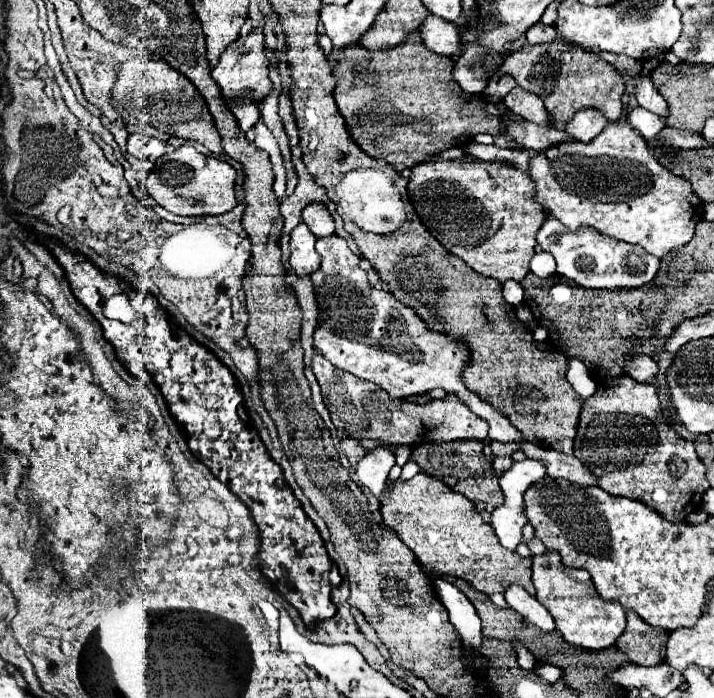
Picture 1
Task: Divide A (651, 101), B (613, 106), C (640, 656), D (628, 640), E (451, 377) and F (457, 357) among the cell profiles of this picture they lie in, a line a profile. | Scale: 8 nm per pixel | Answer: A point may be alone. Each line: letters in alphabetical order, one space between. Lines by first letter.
A
B
C D
E F

